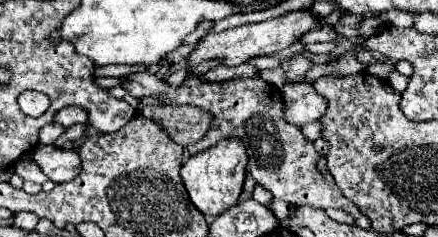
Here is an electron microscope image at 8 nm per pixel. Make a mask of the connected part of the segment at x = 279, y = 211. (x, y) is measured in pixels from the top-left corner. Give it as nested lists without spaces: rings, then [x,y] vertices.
[[[272,199],[271,210],[279,221],[287,218],[287,216],[291,214],[293,208],[295,207],[289,203],[283,202],[282,200]]]

